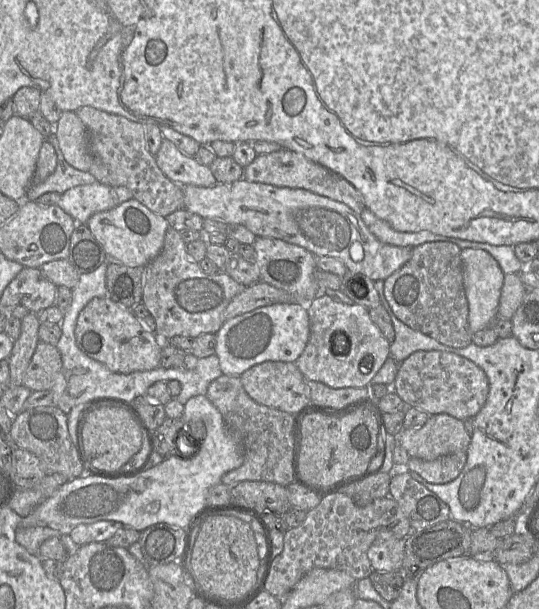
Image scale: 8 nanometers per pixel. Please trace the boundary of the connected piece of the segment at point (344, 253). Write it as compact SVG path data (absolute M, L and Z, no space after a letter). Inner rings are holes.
M242 178L232 183L217 183L215 186L212 186L212 187L200 187L200 186L192 186L192 185L183 186L183 194L184 194L184 209L194 214L198 214L203 219L212 218L212 219L221 220L225 222L226 224L243 225L247 229L249 229L253 234L255 234L256 237L272 237L272 238L280 239L280 240L286 241L287 243L291 243L291 244L303 247L307 251L311 252L314 256L319 255L319 256L329 256L329 257L338 258L345 263L349 271L355 272L355 273L362 273L366 275L367 277L373 279L374 281L385 280L392 273L394 273L399 268L401 268L410 259L412 254L413 247L393 246L393 245L389 245L379 241L371 233L367 225L362 220L360 214L352 210L347 205L341 202L335 201L333 199L330 199L326 196L318 195L306 189L278 187L278 186L260 183L260 182L249 182L249 181L246 181L244 178Z

